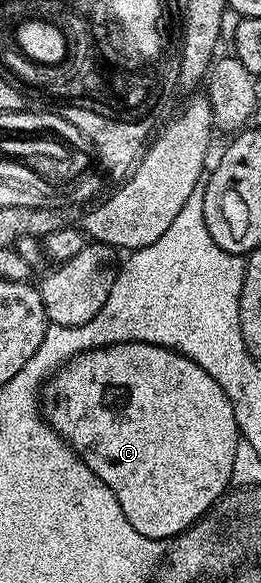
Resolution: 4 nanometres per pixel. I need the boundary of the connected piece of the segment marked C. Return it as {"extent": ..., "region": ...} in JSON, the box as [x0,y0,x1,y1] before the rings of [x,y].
{"extent":[40,343,239,541],"region":[[[114,343],[110,347],[95,347],[93,351],[86,351],[83,355],[70,359],[46,380],[40,392],[40,410],[50,428],[78,452],[88,469],[92,469],[92,473],[96,473],[100,481],[104,481],[104,485],[112,489],[112,493],[116,493],[116,501],[120,501],[124,517],[132,521],[132,529],[144,533],[144,537],[149,539],[170,541],[181,535],[227,494],[231,486],[232,461],[236,454],[239,433],[234,410],[224,389],[220,389],[220,385],[216,385],[216,381],[212,381],[212,377],[208,377],[208,373],[204,373],[200,365],[196,365],[188,357],[169,351],[167,347],[158,346],[157,343]]]}

